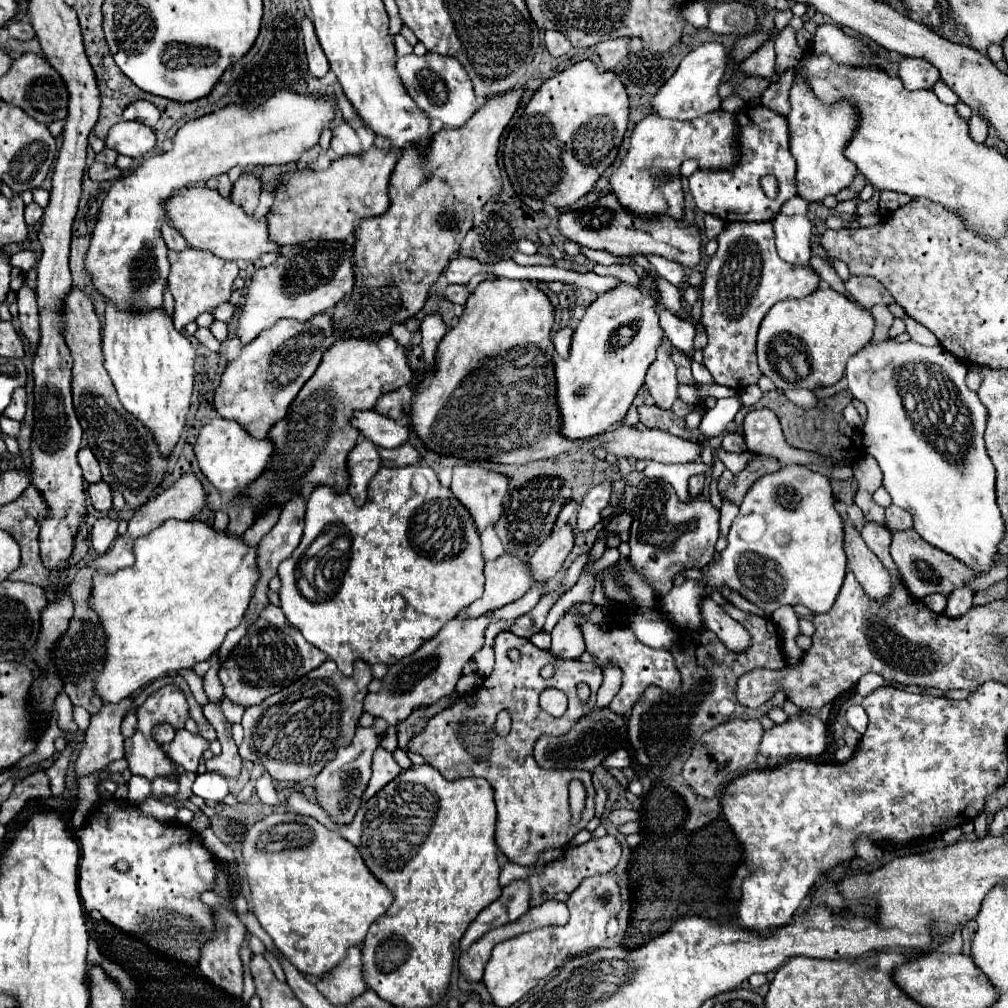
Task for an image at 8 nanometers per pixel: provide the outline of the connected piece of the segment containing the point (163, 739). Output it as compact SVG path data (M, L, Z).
M155 725L153 727L153 739L159 743L159 745L167 745L173 737L173 727L171 725Z

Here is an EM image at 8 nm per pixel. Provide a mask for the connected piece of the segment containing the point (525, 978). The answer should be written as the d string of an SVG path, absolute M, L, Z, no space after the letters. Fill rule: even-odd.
M609 871L607 875L593 875L583 879L583 883L569 895L567 899L569 907L569 921L565 925L555 927L537 927L533 931L527 931L523 935L511 937L499 945L495 945L483 973L483 983L487 991L493 997L493 1003L499 1007L509 1007L517 1003L523 995L527 995L541 979L549 977L561 963L567 959L599 949L605 943L605 929L611 919L611 915L619 913L621 909L621 891L617 885L615 871ZM551 935L557 937L557 941L551 941Z

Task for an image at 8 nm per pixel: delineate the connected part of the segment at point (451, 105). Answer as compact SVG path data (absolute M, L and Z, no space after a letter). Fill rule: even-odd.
M411 53L411 55L397 57L395 69L411 99L417 103L421 111L425 111L429 119L435 117L447 127L461 127L471 119L471 115L479 107L471 87L471 79L467 71L463 71L463 65L457 59L439 53L425 53L423 57Z

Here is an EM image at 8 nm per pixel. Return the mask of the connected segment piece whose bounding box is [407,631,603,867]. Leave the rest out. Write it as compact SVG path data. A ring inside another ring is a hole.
M503 631L495 637L495 667L491 675L483 677L481 685L473 691L477 703L467 705L465 701L457 701L441 713L427 719L427 725L421 733L413 735L407 743L407 749L419 753L431 767L439 769L439 773L447 779L459 777L483 777L495 789L497 803L497 831L495 841L497 847L505 853L505 857L519 865L531 865L539 857L541 851L549 847L563 847L569 843L595 815L595 789L591 783L589 771L575 769L543 769L533 759L533 745L539 735L565 735L585 713L593 711L597 689L601 685L601 667L593 663L583 663L579 659L551 659L551 653L535 647L529 639L521 639L511 631ZM507 649L521 649L521 661L511 663L507 659ZM545 665L555 667L555 675L551 679L543 679L539 675ZM577 683L587 683L591 687L591 697L587 703L579 703L577 699ZM545 687L555 687L569 697L569 709L561 717L551 717L539 707L539 693ZM509 709L513 725L509 735L501 737L495 731L497 713ZM571 779L581 779L587 787L587 799L591 803L585 805L583 817L577 825L571 825L569 815L569 793L567 785Z

